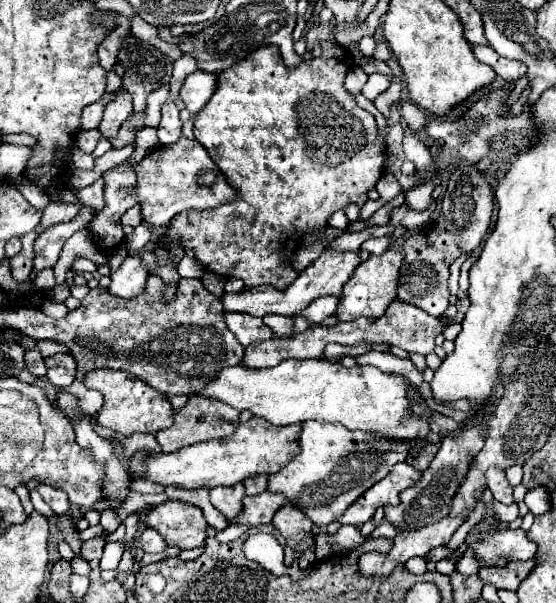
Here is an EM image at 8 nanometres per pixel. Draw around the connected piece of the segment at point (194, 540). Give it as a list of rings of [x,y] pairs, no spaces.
[[[166,500],[164,504],[150,508],[150,516],[146,514],[146,524],[158,530],[168,544],[176,544],[180,550],[202,546],[208,528],[200,508],[176,500]]]

